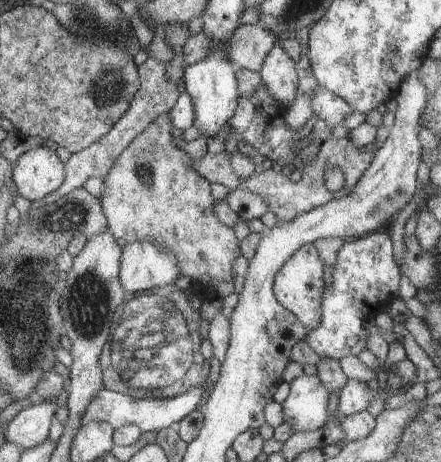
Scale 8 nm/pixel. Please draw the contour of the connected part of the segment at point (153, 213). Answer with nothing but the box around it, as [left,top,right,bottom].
[99,111,239,299]

